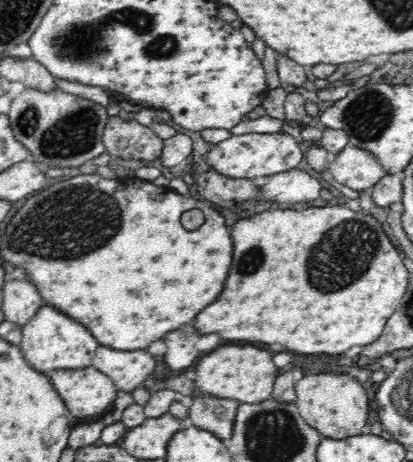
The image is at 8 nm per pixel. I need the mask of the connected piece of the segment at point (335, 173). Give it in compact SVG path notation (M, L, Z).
M349 143L334 154L328 170L335 181L356 192L369 191L386 174L384 167L370 151Z

